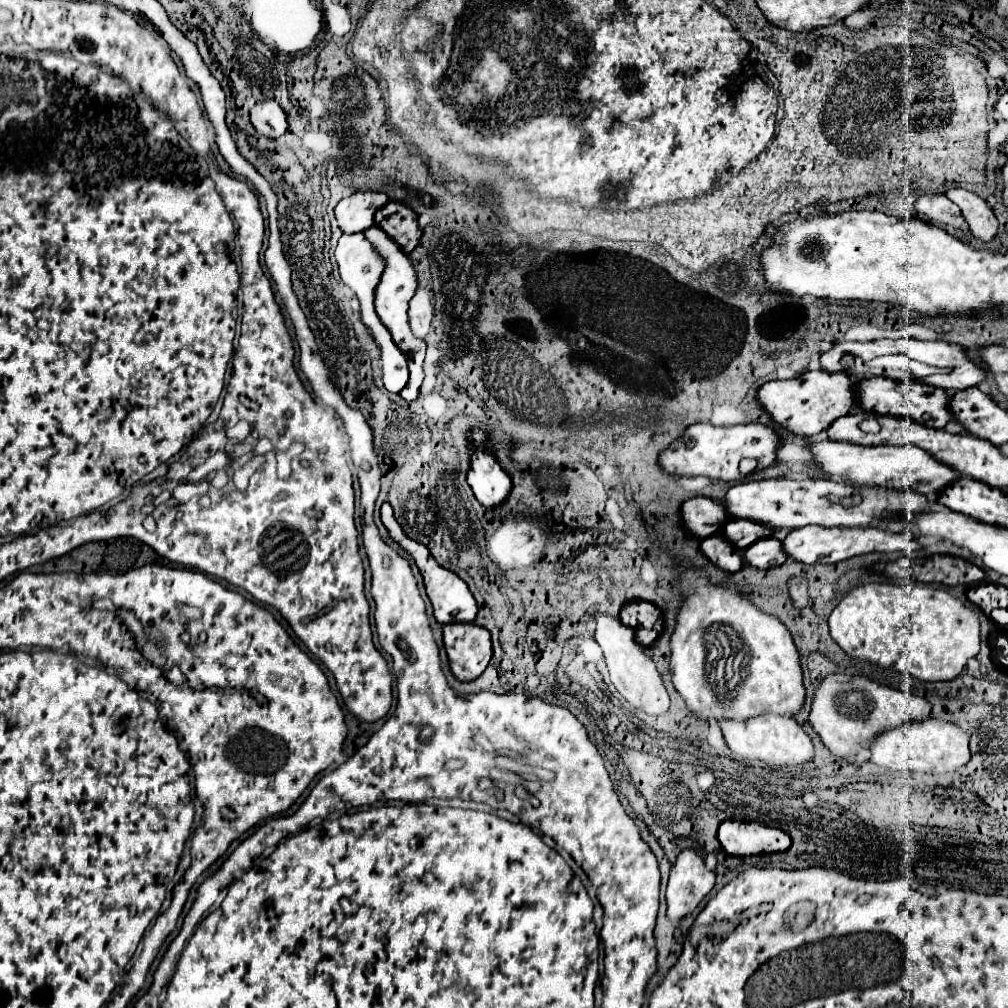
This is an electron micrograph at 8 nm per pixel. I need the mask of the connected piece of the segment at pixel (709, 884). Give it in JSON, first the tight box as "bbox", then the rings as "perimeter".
{"bbox":[667,850,715,922],"perimeter":[[[683,850],[671,868],[667,884],[667,918],[681,922],[691,914],[715,886],[715,872],[705,868],[695,850]]]}

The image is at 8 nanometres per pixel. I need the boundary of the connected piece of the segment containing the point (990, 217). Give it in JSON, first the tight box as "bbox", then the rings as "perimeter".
{"bbox":[945,188,999,242],"perimeter":[[[949,188],[945,196],[961,208],[961,214],[975,238],[989,242],[997,234],[999,222],[983,198],[965,188]]]}

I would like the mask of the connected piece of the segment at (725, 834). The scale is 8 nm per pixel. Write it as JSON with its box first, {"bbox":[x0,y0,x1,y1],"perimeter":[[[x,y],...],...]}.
{"bbox":[719,820,791,856],"perimeter":[[[727,820],[719,826],[719,842],[729,856],[755,856],[785,852],[791,838],[777,828],[767,828],[757,822]]]}

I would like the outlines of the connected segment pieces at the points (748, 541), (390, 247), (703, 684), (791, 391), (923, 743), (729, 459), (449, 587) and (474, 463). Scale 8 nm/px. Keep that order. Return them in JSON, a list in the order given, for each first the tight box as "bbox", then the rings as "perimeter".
[{"bbox":[721,522,769,550],"perimeter":[[[727,522],[721,528],[721,536],[727,538],[727,542],[731,542],[731,546],[735,550],[745,550],[747,546],[751,546],[753,542],[757,542],[763,536],[769,536],[767,530],[763,530],[763,526],[751,526],[751,522]]]},{"bbox":[363,226,425,400],"perimeter":[[[371,226],[363,234],[373,244],[373,248],[381,254],[381,258],[385,260],[385,270],[383,270],[381,282],[379,282],[379,286],[375,290],[375,312],[381,318],[381,322],[387,326],[387,330],[391,332],[393,342],[407,356],[407,362],[409,362],[409,382],[407,382],[407,386],[399,394],[405,400],[415,400],[417,392],[419,392],[419,386],[423,382],[423,358],[425,358],[425,342],[413,336],[413,332],[409,328],[409,322],[407,322],[407,304],[413,298],[415,288],[417,288],[415,270],[413,270],[407,254],[383,230],[379,230],[377,226]]]},{"bbox":[671,570,805,724],"perimeter":[[[687,570],[681,580],[687,596],[677,618],[677,628],[671,636],[671,674],[673,686],[683,696],[689,712],[697,720],[709,724],[715,724],[719,720],[745,722],[759,714],[793,718],[805,704],[805,686],[801,658],[789,630],[777,618],[763,614],[751,602],[743,600],[737,590],[709,584],[703,572]]]},{"bbox":[755,370,855,438],"perimeter":[[[817,370],[783,382],[767,382],[757,390],[755,398],[775,424],[789,430],[791,434],[811,438],[827,430],[827,426],[835,418],[849,412],[849,408],[855,404],[855,398],[851,398],[851,386],[853,382],[845,374],[827,374],[823,370]]]},{"bbox":[871,718,971,774],"perimeter":[[[927,718],[925,722],[907,722],[895,730],[887,730],[871,744],[871,762],[893,772],[949,774],[971,760],[969,736],[955,724]]]},{"bbox":[659,424,779,482],"perimeter":[[[693,424],[683,430],[683,434],[673,440],[661,454],[659,454],[659,466],[669,476],[705,476],[717,482],[731,482],[741,480],[737,464],[741,458],[755,458],[759,468],[767,468],[775,460],[779,438],[777,434],[761,424],[741,424],[731,428],[711,426],[711,424]]]},{"bbox":[381,502,477,624],"perimeter":[[[387,502],[381,506],[381,522],[383,522],[383,526],[387,528],[389,536],[391,536],[403,550],[409,552],[409,556],[415,560],[415,564],[417,564],[421,576],[425,578],[425,590],[427,590],[427,596],[429,596],[429,600],[431,600],[431,604],[433,604],[435,620],[437,620],[439,624],[473,622],[473,620],[475,620],[475,614],[477,614],[477,602],[475,602],[473,594],[469,592],[467,584],[465,584],[457,574],[453,574],[451,570],[439,566],[439,564],[435,562],[435,558],[429,554],[429,550],[427,550],[423,544],[419,544],[419,542],[415,542],[415,540],[411,540],[411,538],[405,536],[405,532],[401,530],[401,526],[397,524],[397,520],[395,520],[395,516],[393,516],[391,504],[387,504]]]},{"bbox":[467,432,513,510],"perimeter":[[[473,432],[475,450],[471,456],[467,482],[473,488],[475,498],[481,502],[481,506],[485,506],[487,510],[495,510],[509,500],[513,484],[509,474],[497,464],[497,460],[481,450],[485,438],[487,436],[483,432]]]}]

